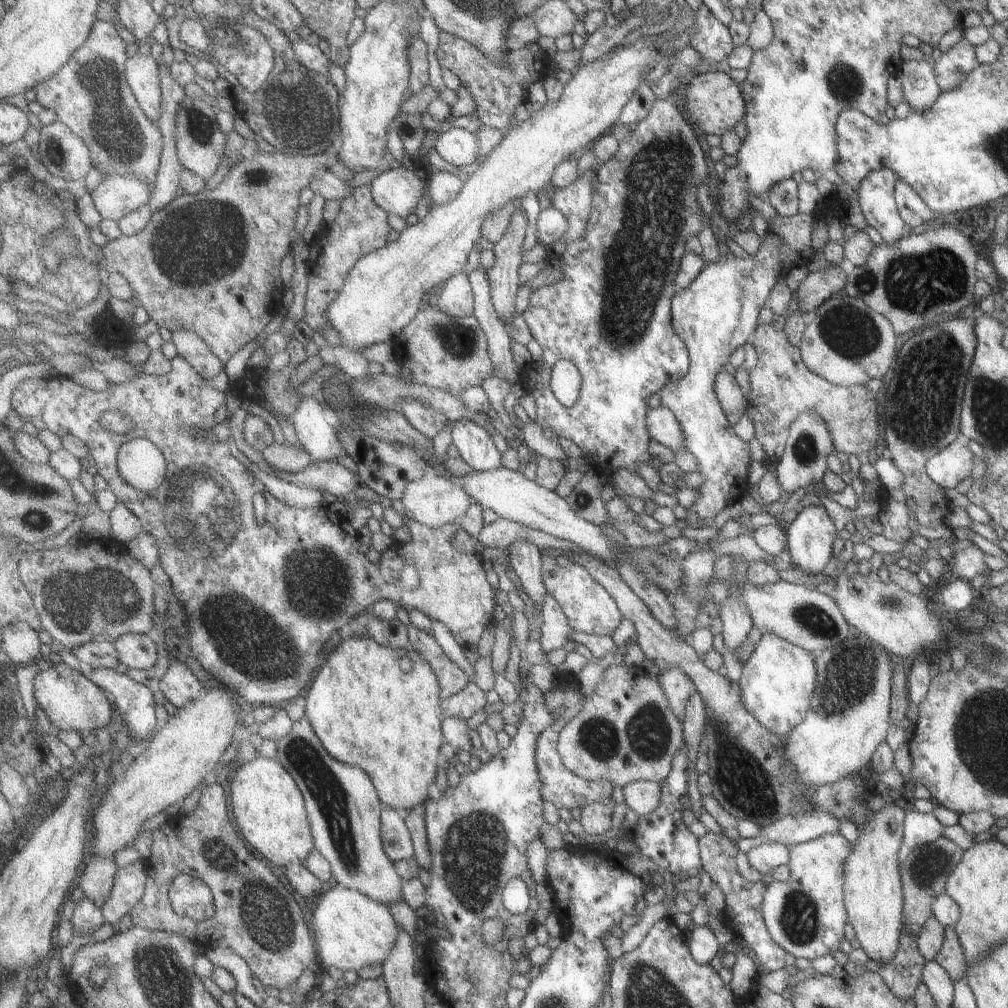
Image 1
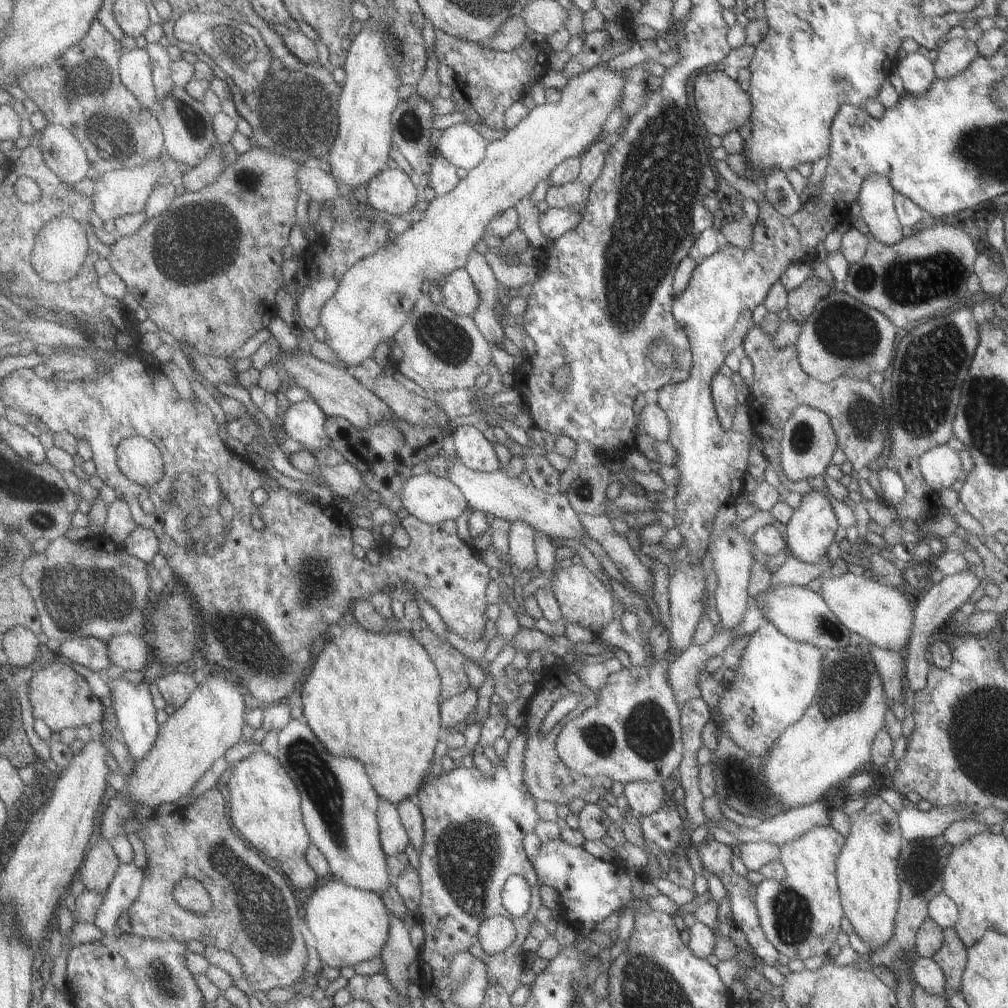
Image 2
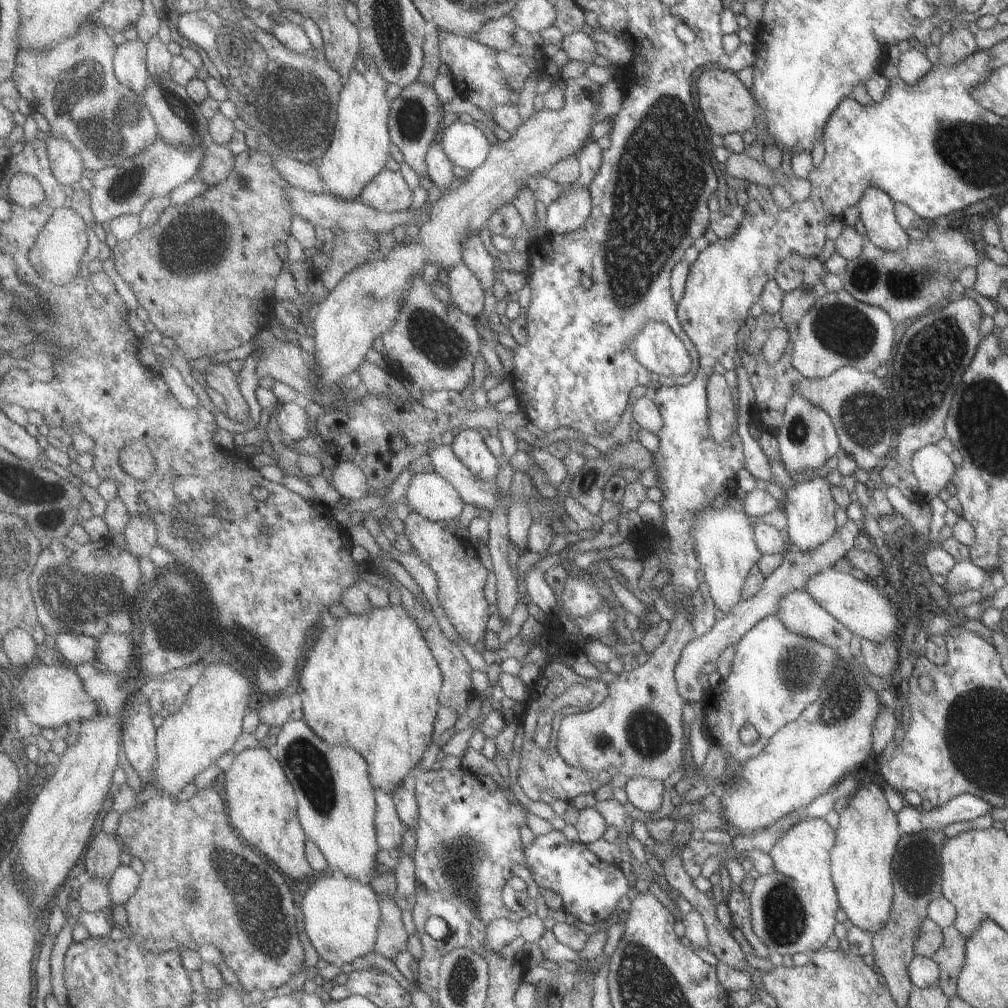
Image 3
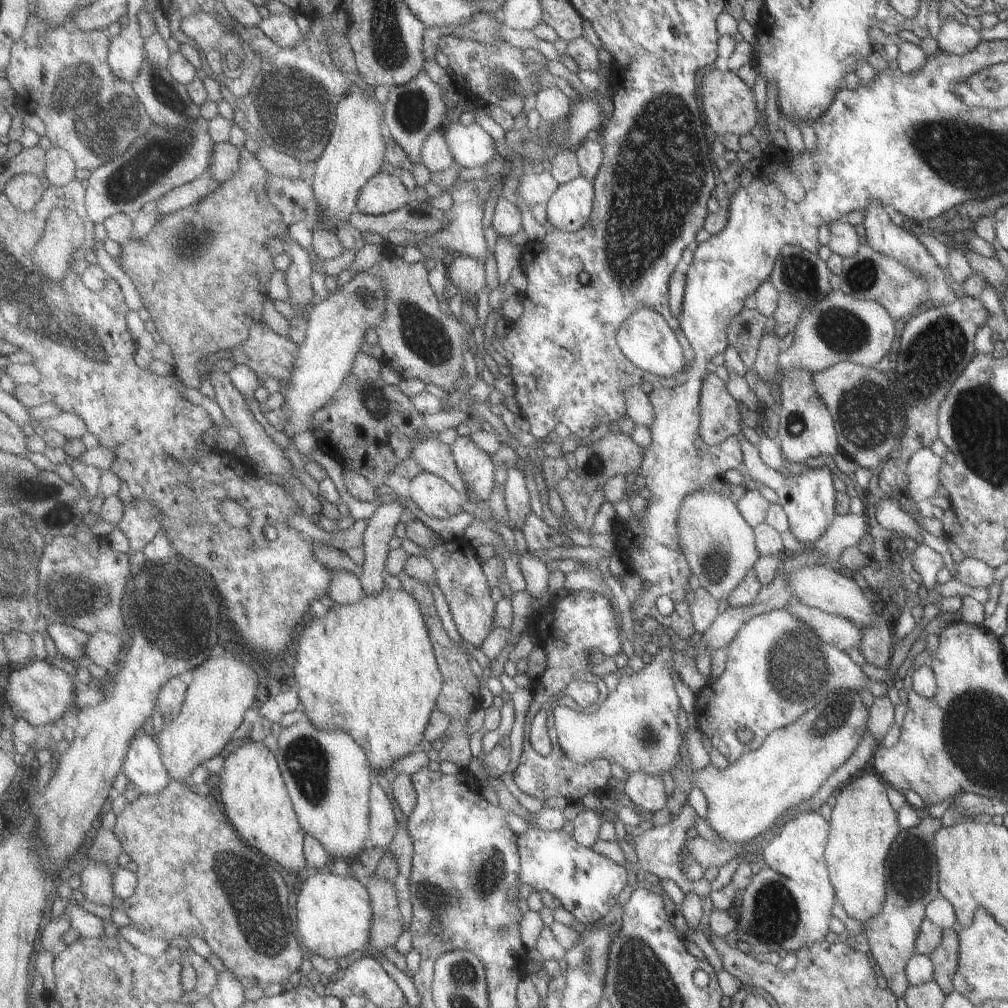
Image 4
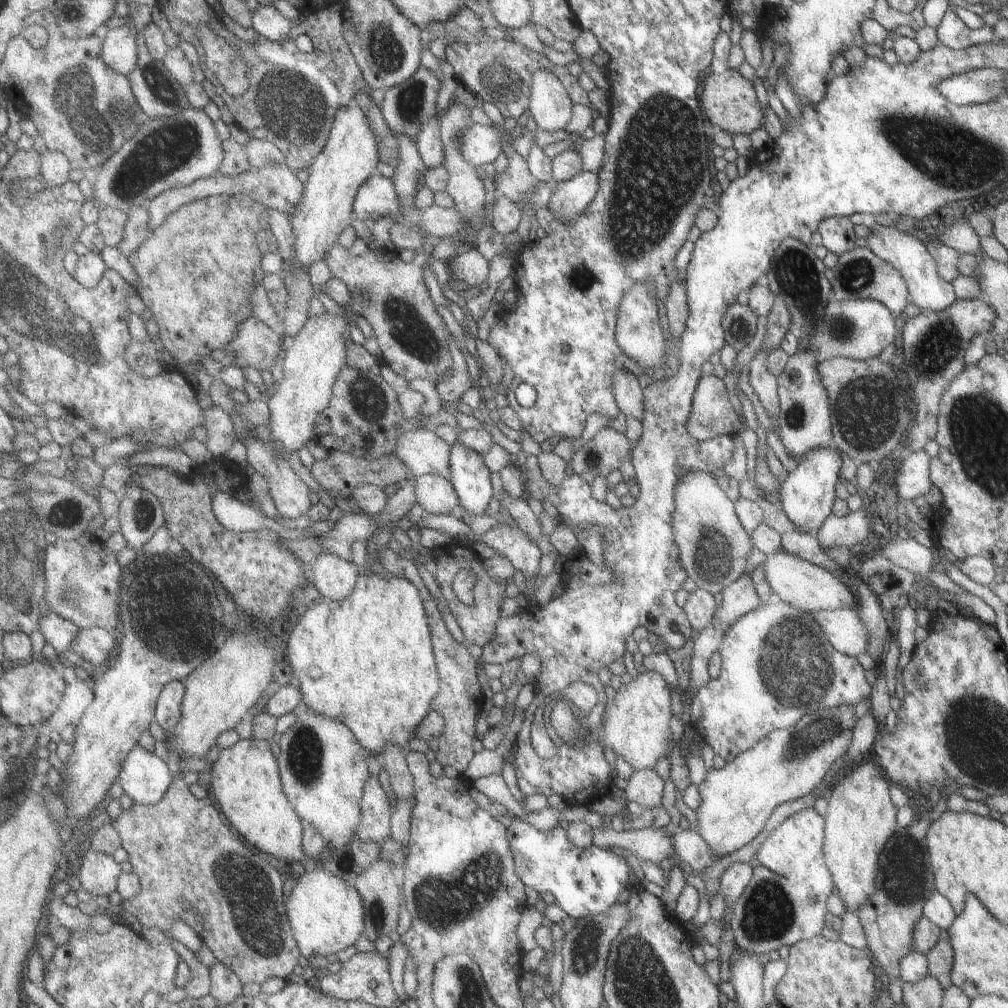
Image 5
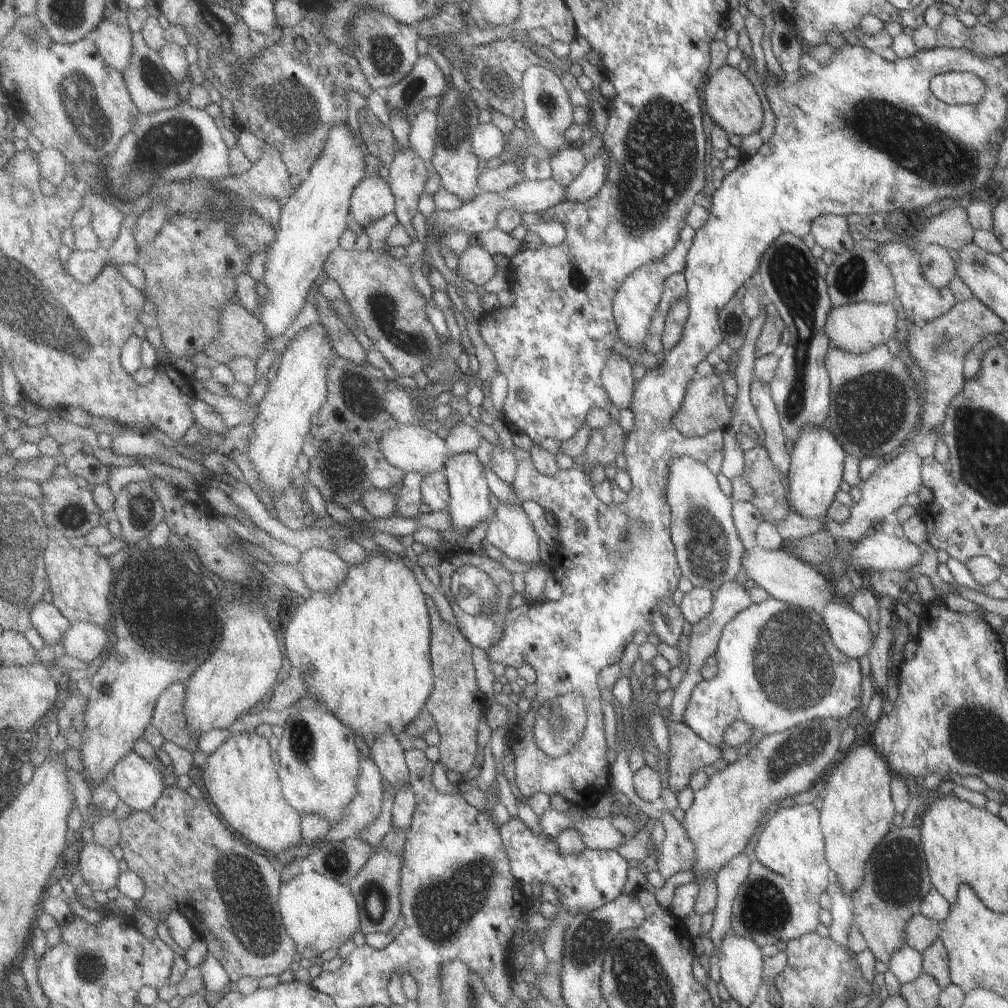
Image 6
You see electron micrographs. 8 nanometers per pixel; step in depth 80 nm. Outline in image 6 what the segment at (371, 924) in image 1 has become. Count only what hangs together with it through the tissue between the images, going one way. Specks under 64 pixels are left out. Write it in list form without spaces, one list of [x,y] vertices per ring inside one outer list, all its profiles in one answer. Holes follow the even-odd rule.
[[[315,870],[309,873],[299,872],[280,888],[280,913],[302,958],[320,957],[327,950],[337,951],[341,944],[352,940],[362,926],[360,904],[356,896],[353,896],[348,884],[343,884],[336,878],[323,876]]]

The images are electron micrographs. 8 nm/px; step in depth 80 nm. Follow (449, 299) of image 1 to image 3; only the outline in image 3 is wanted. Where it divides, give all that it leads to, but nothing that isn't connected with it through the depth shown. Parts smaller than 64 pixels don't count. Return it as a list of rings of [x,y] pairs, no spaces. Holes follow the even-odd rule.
[[[464,262],[449,271],[446,286],[453,306],[474,318],[482,314],[486,290]]]

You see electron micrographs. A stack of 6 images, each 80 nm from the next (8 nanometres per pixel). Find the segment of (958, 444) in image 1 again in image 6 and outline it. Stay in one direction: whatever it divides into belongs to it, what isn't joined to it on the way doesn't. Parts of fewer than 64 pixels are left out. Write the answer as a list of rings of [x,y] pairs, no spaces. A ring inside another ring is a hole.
[[[914,450],[901,452],[891,462],[881,462],[877,468],[871,472],[871,476],[860,482],[858,488],[861,491],[860,500],[853,503],[849,509],[847,520],[835,522],[831,519],[825,519],[823,526],[819,530],[827,532],[834,539],[849,540],[856,543],[861,540],[867,533],[875,528],[875,522],[879,519],[890,519],[892,513],[902,504],[905,503],[905,496],[920,492],[922,480],[920,477],[921,461],[923,459],[915,454]]]

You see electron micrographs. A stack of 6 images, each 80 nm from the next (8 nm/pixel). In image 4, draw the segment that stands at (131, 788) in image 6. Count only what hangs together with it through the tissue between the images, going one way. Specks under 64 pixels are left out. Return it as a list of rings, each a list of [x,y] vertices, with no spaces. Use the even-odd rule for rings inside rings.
[[[143,727],[133,735],[131,747],[123,766],[123,774],[133,782],[139,795],[160,793],[171,783],[171,777],[165,768],[160,746],[147,734]]]

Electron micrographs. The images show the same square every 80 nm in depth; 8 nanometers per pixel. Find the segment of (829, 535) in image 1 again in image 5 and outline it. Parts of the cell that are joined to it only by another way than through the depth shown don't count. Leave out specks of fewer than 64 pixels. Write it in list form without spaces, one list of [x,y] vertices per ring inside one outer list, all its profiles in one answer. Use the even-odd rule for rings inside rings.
[[[829,446],[816,448],[804,453],[802,457],[803,460],[787,473],[787,477],[783,481],[777,483],[776,488],[780,508],[789,518],[792,526],[794,525],[794,530],[815,536],[825,518],[831,515],[832,504],[836,498],[833,491],[835,483],[840,478],[838,472],[842,456],[832,446]]]

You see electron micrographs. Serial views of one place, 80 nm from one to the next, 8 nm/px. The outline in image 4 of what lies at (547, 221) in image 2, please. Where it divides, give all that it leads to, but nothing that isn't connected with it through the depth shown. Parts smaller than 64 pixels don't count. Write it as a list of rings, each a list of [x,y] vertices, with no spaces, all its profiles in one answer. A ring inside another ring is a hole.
[[[583,175],[560,185],[547,202],[548,222],[566,232],[577,232],[589,220],[595,197],[594,181]]]

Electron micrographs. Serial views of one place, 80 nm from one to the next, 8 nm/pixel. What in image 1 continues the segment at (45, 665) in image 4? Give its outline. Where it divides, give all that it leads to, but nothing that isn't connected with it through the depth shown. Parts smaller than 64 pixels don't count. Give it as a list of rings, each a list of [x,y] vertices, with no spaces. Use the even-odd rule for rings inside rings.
[[[63,662],[53,664],[36,673],[33,688],[37,704],[45,712],[47,719],[59,730],[94,733],[97,728],[107,726],[113,718],[113,706],[108,696],[87,676],[85,668],[77,671]]]

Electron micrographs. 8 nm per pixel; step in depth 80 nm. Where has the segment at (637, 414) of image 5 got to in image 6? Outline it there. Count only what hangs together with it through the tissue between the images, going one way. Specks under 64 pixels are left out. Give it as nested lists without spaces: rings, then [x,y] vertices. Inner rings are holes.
[[[613,353],[602,372],[605,390],[609,393],[612,403],[617,409],[630,409],[637,380],[633,378],[633,368],[628,358]]]

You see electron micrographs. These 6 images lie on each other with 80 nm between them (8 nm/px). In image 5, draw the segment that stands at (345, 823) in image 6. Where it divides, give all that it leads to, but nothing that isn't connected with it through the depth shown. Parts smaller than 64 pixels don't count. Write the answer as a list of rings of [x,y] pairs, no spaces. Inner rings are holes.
[[[377,778],[368,780],[364,795],[361,797],[362,823],[354,838],[363,842],[383,844],[392,836],[394,810],[391,809],[387,794]]]

